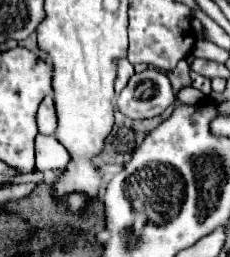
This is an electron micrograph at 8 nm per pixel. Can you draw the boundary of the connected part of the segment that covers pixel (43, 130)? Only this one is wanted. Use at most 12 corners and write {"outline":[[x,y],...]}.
{"outline":[[52,96],[38,108],[40,134],[54,134],[56,112]]}

